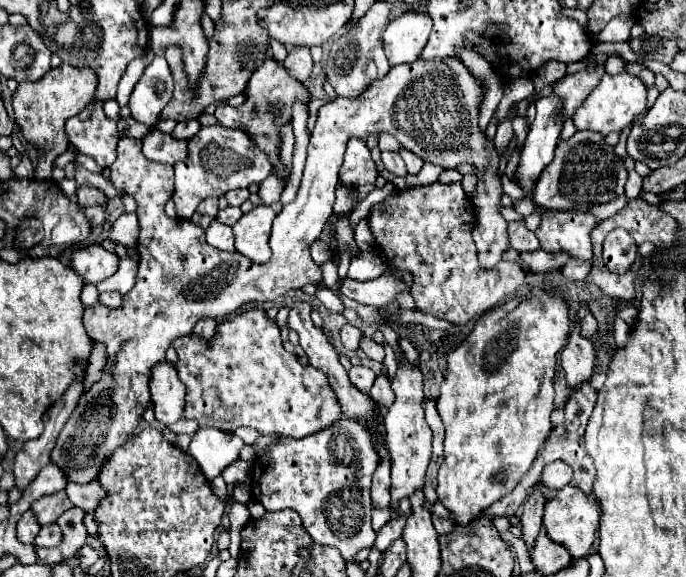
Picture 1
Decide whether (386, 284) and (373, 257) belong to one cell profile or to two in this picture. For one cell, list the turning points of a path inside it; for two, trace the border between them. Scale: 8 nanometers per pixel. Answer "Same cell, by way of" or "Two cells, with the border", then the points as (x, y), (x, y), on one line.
Two cells, with the border (347, 277), (359, 281), (368, 281), (373, 280), (374, 278), (379, 278), (380, 276), (382, 276), (382, 274), (385, 274), (390, 269)

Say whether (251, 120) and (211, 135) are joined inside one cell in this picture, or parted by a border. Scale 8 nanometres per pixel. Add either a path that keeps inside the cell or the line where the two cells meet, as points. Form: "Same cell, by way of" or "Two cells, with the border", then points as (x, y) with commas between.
Two cells, with the border (218, 123), (230, 128), (244, 127), (248, 134), (256, 141), (256, 144), (262, 150), (265, 150), (266, 154), (270, 157), (273, 173)

